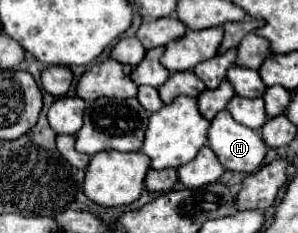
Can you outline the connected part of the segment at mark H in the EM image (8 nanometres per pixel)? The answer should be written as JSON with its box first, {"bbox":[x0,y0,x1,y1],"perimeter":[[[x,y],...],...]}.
{"bbox":[208,111,266,173],"perimeter":[[[220,111],[212,119],[208,145],[228,171],[254,173],[266,157],[266,145],[260,133],[236,123],[228,111]]]}

